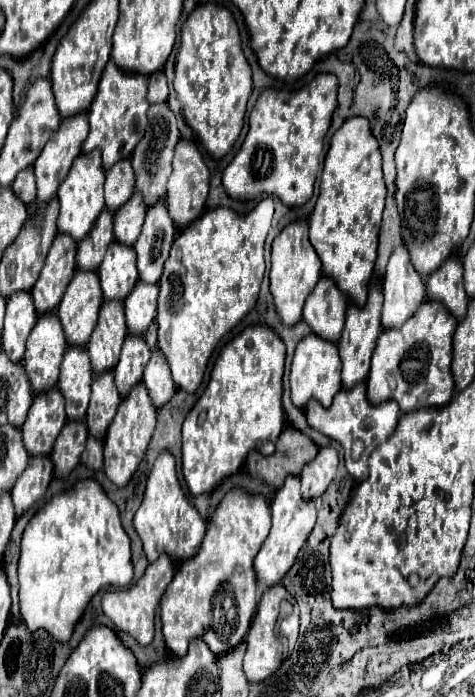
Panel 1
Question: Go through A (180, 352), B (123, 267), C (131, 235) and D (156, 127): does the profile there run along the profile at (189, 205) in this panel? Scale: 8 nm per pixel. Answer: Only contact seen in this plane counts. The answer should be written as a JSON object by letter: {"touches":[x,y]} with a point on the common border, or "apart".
{"A":{"touches":[193,221]},"B":"apart","C":"apart","D":{"touches":[172,169]}}

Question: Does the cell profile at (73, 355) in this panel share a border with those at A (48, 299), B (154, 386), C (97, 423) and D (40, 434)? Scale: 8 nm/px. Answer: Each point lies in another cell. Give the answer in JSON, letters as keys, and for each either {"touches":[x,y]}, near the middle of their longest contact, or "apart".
{"A":"apart","B":"apart","C":{"touches":[90,397]},"D":{"touches":[64,402]}}

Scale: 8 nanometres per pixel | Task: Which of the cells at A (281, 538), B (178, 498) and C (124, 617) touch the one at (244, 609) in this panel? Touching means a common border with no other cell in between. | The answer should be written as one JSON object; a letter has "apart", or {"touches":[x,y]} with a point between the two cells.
{"A":{"touches":[263,542]},"B":{"touches":[200,546]},"C":{"touches":[167,587]}}

